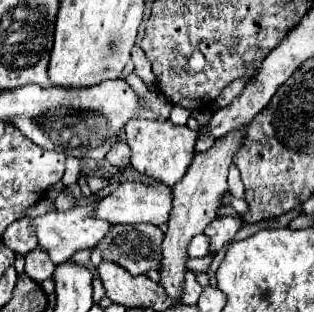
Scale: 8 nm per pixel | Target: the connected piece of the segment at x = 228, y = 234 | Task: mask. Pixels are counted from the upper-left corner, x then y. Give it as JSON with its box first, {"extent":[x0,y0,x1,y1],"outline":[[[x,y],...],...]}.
{"extent":[205,215,243,251],"outline":[[[225,215],[225,217],[215,217],[207,227],[205,235],[211,239],[211,251],[219,251],[225,247],[229,241],[233,241],[235,233],[243,227],[243,219],[239,215]]]}

